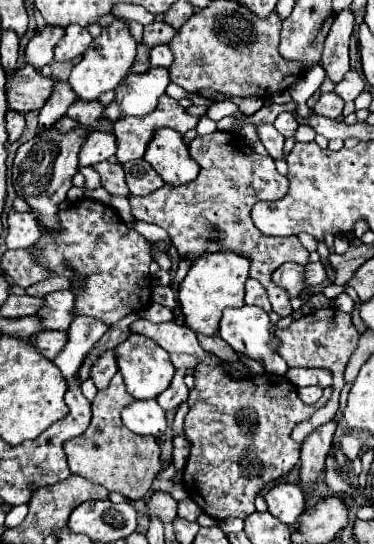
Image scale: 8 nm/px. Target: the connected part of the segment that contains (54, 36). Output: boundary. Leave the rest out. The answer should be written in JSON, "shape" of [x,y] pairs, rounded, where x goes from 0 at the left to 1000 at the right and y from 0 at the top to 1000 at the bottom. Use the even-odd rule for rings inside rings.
{"shape":[[[136,46],[110,53],[72,79],[67,112],[78,119],[88,119],[94,127],[110,127],[115,119],[142,116],[142,90],[147,90],[147,79],[158,79],[158,72],[168,72],[168,57],[174,57],[174,50],[136,50]]]}

